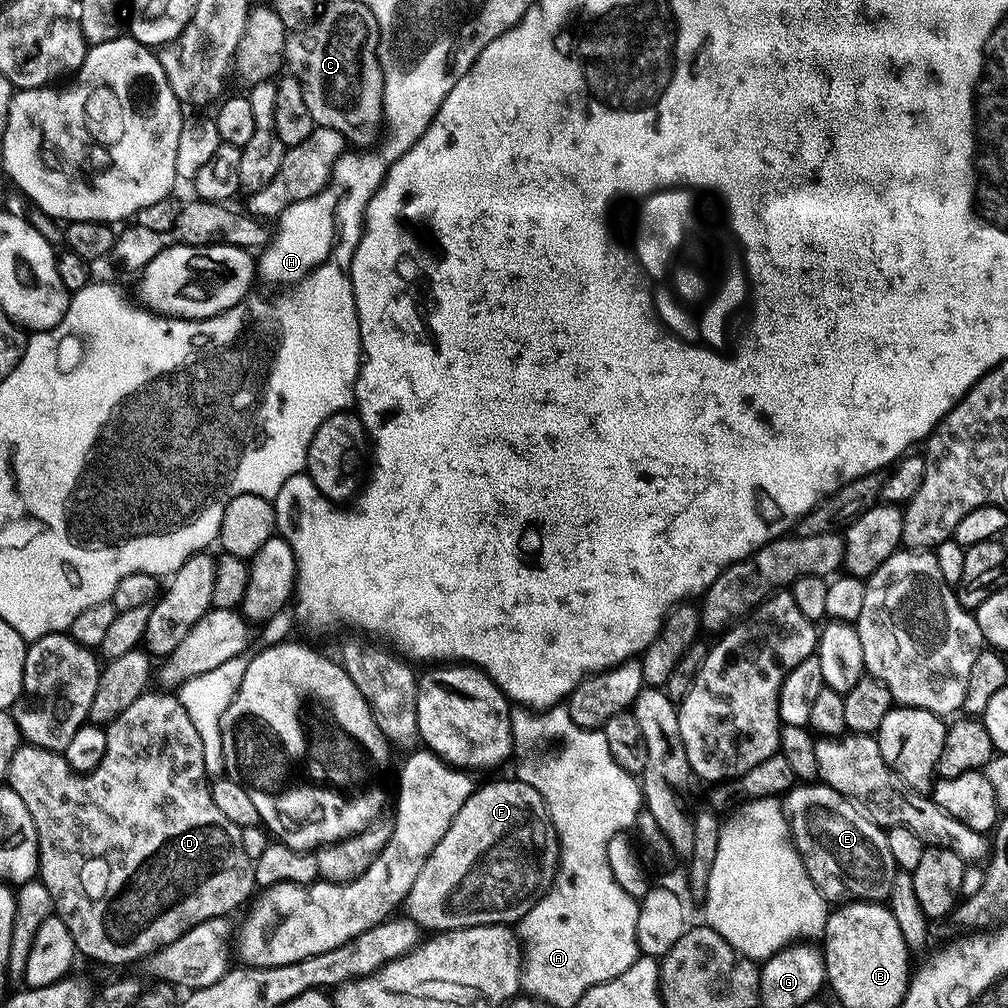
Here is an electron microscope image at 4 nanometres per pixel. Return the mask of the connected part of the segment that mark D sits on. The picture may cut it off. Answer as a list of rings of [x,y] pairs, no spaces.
[[[145,691],[131,706],[126,706],[122,714],[118,714],[114,723],[107,725],[106,754],[93,772],[76,772],[65,762],[61,753],[27,742],[14,750],[8,767],[7,787],[12,788],[22,802],[26,802],[26,810],[30,810],[30,818],[34,818],[40,859],[39,883],[50,890],[55,915],[66,922],[66,930],[70,930],[70,938],[74,938],[77,953],[81,957],[89,956],[100,964],[130,964],[134,960],[147,958],[159,948],[165,948],[170,942],[182,938],[186,930],[219,916],[227,917],[228,912],[234,911],[239,904],[247,905],[254,896],[252,888],[257,887],[255,863],[246,858],[246,850],[242,850],[241,828],[230,822],[230,818],[226,818],[218,806],[214,806],[210,777],[203,766],[202,740],[194,730],[179,695],[156,692]]]

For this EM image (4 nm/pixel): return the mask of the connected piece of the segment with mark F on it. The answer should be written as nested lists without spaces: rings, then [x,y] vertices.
[[[515,778],[492,780],[477,787],[462,802],[458,818],[450,822],[450,830],[442,834],[442,842],[434,846],[426,866],[418,874],[410,894],[402,905],[407,919],[417,929],[429,928],[429,933],[449,932],[455,928],[469,928],[483,924],[515,925],[550,891],[560,866],[560,843],[552,820],[548,817],[546,802],[534,786]]]

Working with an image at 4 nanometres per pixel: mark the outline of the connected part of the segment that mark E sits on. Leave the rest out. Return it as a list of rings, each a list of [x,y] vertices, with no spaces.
[[[800,782],[793,786],[786,793],[782,800],[785,813],[790,817],[790,827],[792,829],[792,842],[795,844],[798,854],[802,858],[802,862],[806,866],[806,870],[810,874],[810,878],[814,882],[814,886],[818,886],[818,890],[823,892],[825,897],[832,902],[884,902],[892,895],[892,887],[895,884],[895,878],[898,875],[898,869],[894,862],[894,854],[890,854],[890,842],[888,841],[888,833],[885,829],[879,828],[874,822],[870,822],[870,818],[863,816],[855,806],[846,798],[842,798],[842,794],[838,794],[838,790],[834,790],[830,786],[826,786],[823,782]]]

